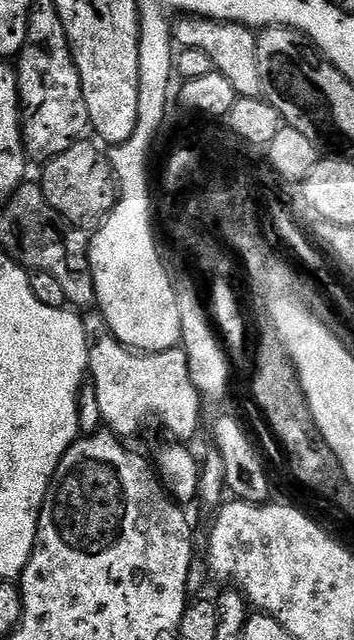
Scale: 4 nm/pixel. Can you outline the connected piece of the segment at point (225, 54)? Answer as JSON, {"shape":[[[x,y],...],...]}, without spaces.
{"shape":[[[183,16],[173,26],[174,41],[184,50],[197,48],[208,53],[216,70],[233,84],[236,95],[241,98],[258,98],[261,94],[256,37],[256,31],[250,26],[242,26],[239,22],[218,22],[212,18]]]}

